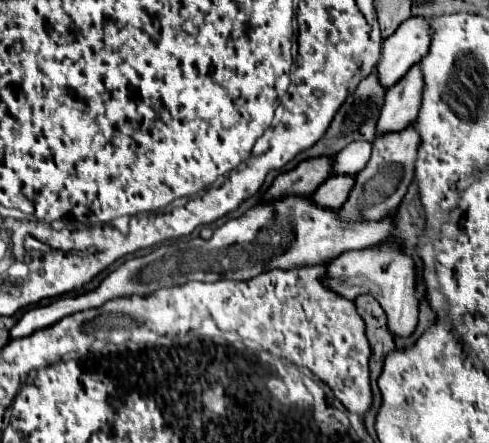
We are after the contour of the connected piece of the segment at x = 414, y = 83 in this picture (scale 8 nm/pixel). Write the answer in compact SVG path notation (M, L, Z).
M417 65L411 67L411 71L395 87L387 91L377 121L377 135L381 137L389 131L395 133L407 129L417 119L421 93L423 93L423 79Z

